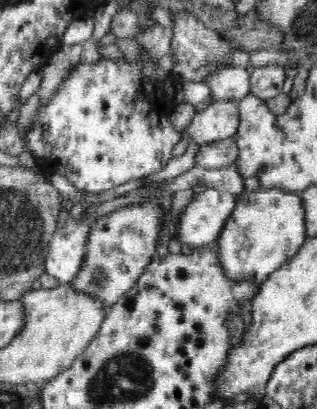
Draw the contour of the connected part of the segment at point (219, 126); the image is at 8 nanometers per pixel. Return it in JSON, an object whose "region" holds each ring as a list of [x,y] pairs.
{"region":[[[214,100],[193,116],[187,134],[203,147],[205,144],[233,138],[239,130],[240,121],[238,102]]]}

